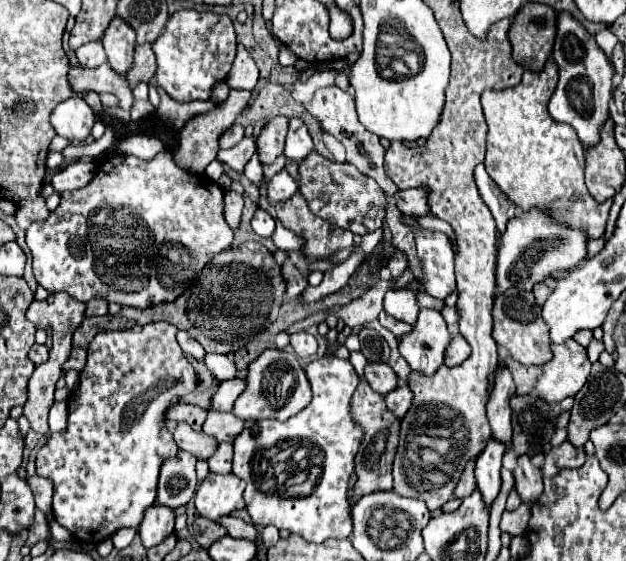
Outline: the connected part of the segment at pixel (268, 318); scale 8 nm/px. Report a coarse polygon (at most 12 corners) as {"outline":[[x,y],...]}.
{"outline":[[268,248],[216,254],[174,302],[84,318],[62,370],[98,332],[166,320],[234,354],[278,318],[286,278]]}

